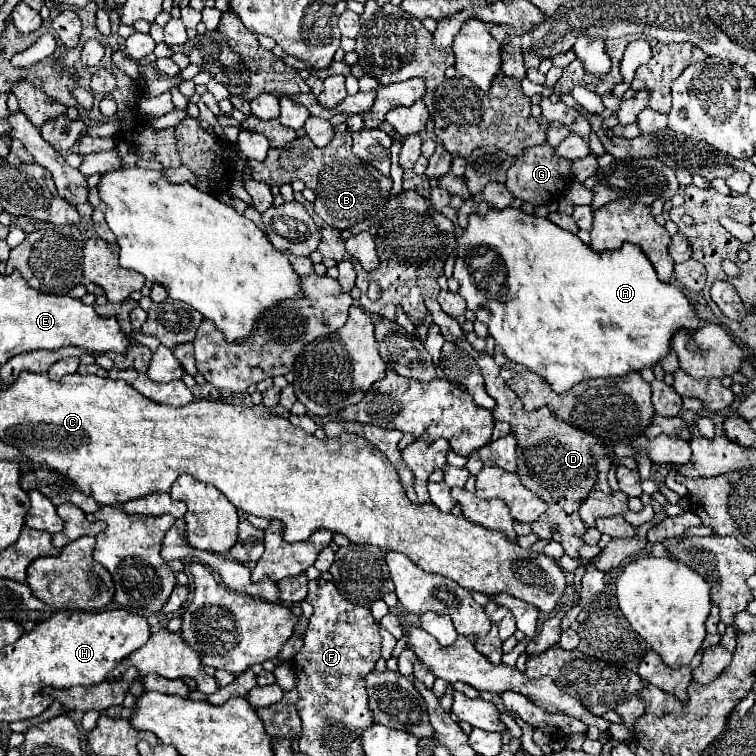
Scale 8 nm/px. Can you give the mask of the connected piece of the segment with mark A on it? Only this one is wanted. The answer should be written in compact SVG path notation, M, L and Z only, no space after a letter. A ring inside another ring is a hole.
M518 208L490 210L484 218L470 216L466 232L458 238L454 278L460 282L460 296L476 318L488 326L504 356L542 376L554 392L566 392L588 378L626 376L656 366L672 350L672 338L678 330L696 332L700 324L692 302L678 286L658 280L652 262L640 246L626 242L620 250L592 252L576 234L554 226L548 218L524 214ZM494 256L504 264L504 286L496 276L488 276L482 282L474 280L474 272L490 268Z

